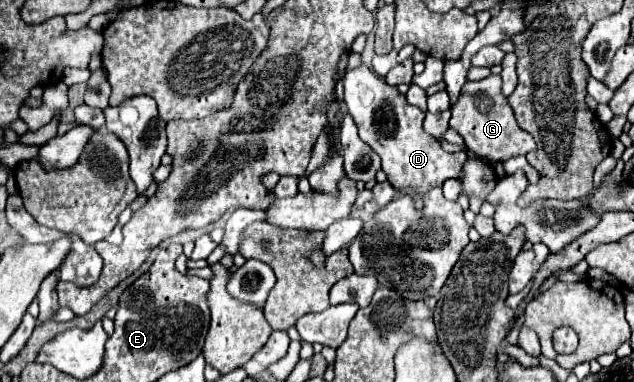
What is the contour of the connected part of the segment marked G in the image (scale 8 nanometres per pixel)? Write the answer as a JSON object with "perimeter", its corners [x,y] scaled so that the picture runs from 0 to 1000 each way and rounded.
{"perimeter":[[[771,199],[756,215],[737,215],[730,225],[730,246],[711,277],[708,330],[727,351],[737,387],[771,424],[797,424],[809,408],[828,408],[844,393],[844,366],[838,351],[822,340],[809,309],[809,283],[803,277],[800,251],[790,241],[790,204]]]}

